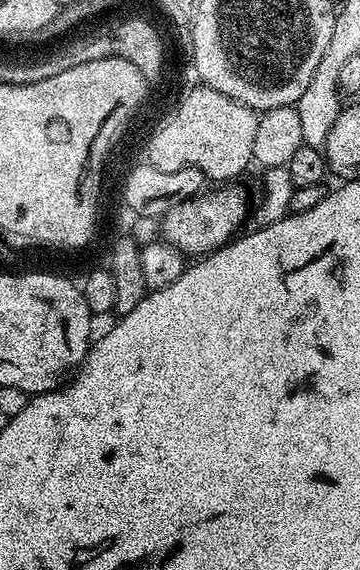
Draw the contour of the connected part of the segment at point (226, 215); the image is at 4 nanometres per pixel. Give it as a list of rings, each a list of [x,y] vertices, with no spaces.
[[[224,183],[219,187],[209,188],[197,197],[186,199],[186,203],[180,203],[178,207],[171,209],[159,222],[160,232],[163,240],[178,247],[186,255],[207,255],[233,240],[241,232],[240,224],[247,217],[250,217],[247,191],[240,183]]]

